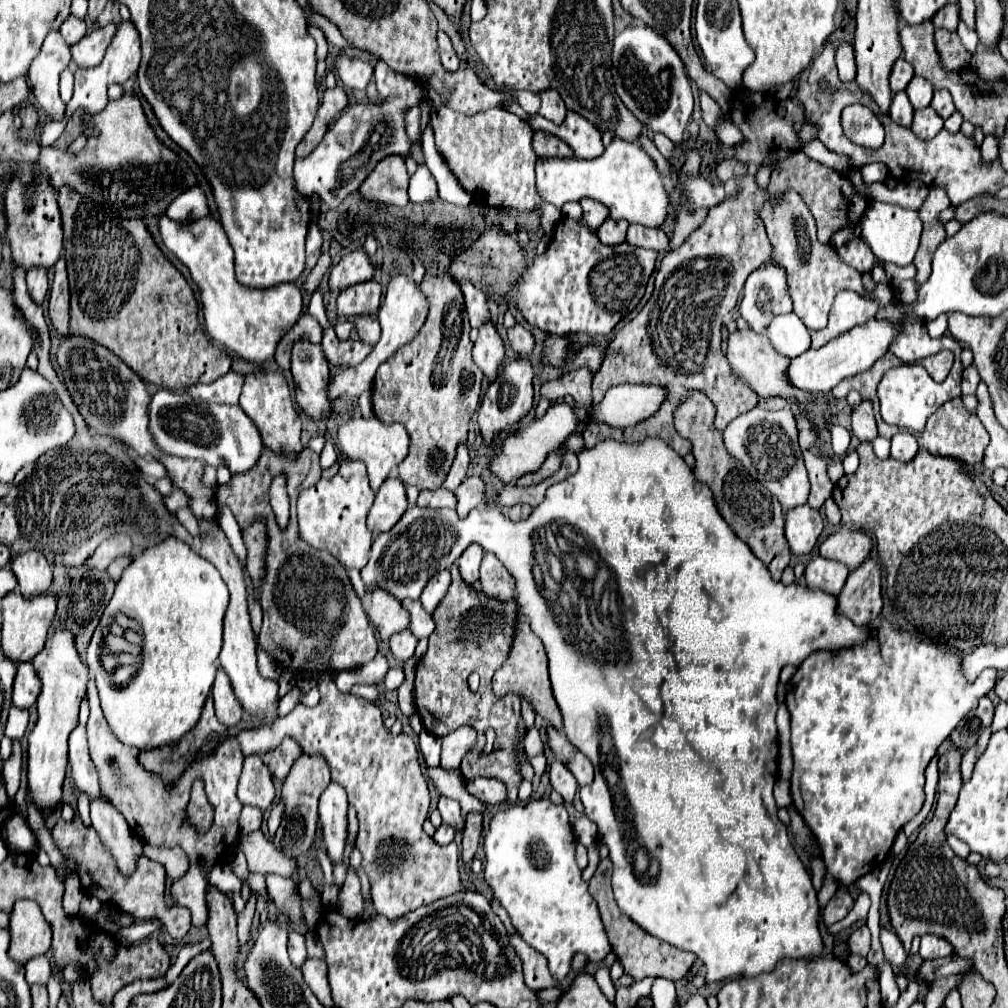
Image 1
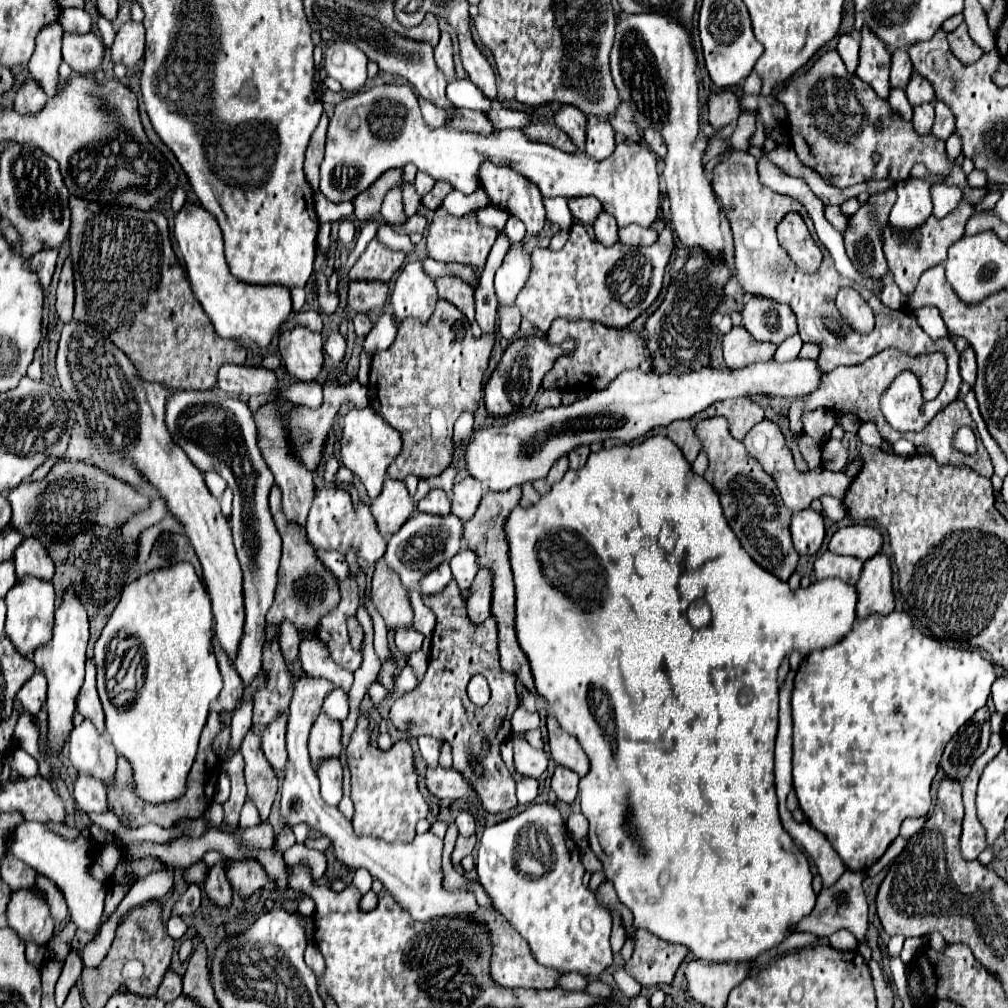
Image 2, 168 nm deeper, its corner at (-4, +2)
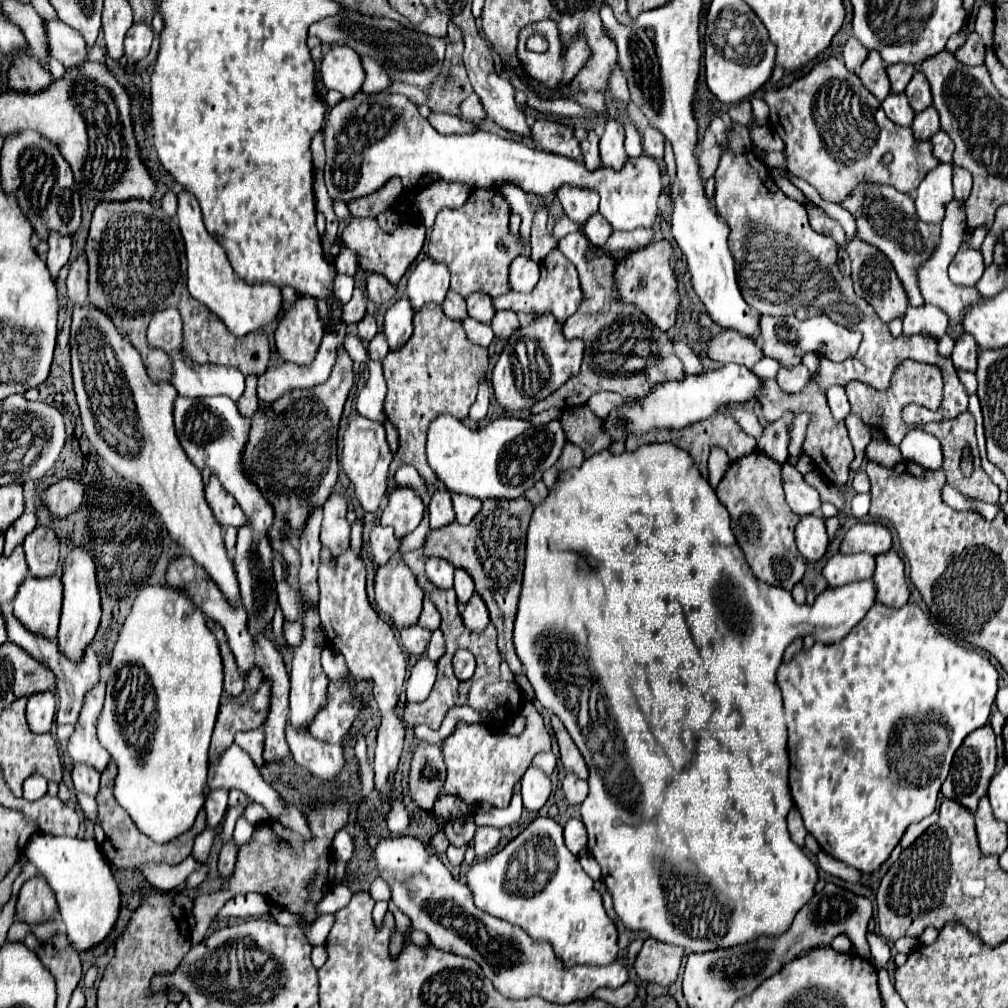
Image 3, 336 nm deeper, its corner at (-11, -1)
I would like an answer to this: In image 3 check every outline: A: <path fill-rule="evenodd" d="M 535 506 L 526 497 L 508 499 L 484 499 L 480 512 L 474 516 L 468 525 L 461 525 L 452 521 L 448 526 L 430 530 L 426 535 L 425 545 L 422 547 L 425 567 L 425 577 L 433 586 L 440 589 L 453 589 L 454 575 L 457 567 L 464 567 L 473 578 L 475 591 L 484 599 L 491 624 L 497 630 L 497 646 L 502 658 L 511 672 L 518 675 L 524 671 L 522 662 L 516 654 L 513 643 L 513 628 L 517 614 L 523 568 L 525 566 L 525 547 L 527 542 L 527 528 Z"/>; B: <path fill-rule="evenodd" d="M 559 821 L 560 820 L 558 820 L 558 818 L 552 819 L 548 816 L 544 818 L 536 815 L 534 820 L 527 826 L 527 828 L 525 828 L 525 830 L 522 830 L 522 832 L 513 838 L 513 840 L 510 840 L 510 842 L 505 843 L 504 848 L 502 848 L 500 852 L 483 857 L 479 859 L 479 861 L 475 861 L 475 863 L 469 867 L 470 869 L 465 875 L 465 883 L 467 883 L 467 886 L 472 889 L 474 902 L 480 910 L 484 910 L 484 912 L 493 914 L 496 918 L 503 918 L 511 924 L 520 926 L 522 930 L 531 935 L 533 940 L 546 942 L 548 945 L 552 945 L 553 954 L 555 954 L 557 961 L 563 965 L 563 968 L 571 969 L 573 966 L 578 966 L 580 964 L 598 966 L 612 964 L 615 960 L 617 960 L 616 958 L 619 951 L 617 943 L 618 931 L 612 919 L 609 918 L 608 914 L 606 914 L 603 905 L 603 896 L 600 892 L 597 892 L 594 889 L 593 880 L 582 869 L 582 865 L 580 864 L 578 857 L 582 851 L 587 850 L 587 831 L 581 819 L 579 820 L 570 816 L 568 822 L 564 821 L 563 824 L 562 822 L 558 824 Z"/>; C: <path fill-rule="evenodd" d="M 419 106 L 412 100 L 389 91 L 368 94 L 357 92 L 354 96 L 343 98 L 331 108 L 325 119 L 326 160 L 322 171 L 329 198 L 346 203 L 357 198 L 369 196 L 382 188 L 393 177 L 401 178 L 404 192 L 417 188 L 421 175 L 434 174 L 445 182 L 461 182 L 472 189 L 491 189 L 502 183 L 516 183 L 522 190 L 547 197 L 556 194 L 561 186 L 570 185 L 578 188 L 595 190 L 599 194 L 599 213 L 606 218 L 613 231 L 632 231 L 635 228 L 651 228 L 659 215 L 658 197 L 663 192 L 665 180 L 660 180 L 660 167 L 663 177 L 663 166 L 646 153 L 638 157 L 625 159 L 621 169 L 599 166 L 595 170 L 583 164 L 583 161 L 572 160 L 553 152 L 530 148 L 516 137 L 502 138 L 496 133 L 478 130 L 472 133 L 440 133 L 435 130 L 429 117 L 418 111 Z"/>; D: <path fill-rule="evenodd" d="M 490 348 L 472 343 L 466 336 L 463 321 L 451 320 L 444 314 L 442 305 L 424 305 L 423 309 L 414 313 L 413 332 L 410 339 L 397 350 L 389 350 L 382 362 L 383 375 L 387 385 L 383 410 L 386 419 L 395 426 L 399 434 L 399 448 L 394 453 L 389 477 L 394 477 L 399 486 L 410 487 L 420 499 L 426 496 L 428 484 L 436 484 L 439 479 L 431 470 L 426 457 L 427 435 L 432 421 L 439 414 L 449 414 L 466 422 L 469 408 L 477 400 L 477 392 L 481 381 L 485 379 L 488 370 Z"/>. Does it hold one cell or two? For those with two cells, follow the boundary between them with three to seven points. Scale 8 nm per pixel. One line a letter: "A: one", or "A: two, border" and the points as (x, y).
A: two, border (424, 556), (443, 557), (456, 567)
B: two, border (563, 824), (563, 841), (577, 856)
C: one
D: two, border (394, 477), (395, 473), (403, 465), (410, 464), (426, 483)

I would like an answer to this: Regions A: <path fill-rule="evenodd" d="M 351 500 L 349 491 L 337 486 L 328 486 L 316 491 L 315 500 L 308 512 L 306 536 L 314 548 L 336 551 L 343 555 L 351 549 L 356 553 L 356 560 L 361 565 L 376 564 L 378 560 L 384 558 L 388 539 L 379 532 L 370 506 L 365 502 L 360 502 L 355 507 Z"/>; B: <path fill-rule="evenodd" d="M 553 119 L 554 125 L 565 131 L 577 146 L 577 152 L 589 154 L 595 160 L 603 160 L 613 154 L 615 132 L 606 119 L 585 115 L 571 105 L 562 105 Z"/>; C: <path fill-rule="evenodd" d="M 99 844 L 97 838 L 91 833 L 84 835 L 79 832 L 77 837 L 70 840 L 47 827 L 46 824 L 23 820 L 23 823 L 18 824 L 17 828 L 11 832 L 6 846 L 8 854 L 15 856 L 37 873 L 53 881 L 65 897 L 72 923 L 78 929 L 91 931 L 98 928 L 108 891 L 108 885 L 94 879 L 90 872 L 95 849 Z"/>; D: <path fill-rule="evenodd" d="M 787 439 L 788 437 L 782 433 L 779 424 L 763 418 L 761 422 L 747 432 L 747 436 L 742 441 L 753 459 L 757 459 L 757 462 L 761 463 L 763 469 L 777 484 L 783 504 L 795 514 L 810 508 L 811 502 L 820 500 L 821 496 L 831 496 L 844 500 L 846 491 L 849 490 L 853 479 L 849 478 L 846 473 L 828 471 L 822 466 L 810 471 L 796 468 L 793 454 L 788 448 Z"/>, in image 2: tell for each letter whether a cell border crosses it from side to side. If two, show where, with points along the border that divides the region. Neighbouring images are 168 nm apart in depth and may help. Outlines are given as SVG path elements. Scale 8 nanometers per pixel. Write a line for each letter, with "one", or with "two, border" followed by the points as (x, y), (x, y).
A: one
B: two, border (588, 116), (585, 127), (584, 151)
C: one
D: one

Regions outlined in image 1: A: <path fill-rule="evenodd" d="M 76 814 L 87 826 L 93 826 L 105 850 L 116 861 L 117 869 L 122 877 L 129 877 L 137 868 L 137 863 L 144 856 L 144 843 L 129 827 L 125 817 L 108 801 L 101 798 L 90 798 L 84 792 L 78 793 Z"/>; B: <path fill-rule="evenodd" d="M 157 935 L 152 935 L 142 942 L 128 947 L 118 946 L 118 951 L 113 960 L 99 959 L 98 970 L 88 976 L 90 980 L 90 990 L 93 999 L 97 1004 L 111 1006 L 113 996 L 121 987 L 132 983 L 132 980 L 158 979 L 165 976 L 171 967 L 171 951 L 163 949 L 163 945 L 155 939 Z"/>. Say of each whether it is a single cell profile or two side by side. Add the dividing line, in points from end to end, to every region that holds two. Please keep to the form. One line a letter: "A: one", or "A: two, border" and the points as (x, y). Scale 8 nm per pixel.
A: two, border (90, 798), (89, 818), (92, 825)
B: one

